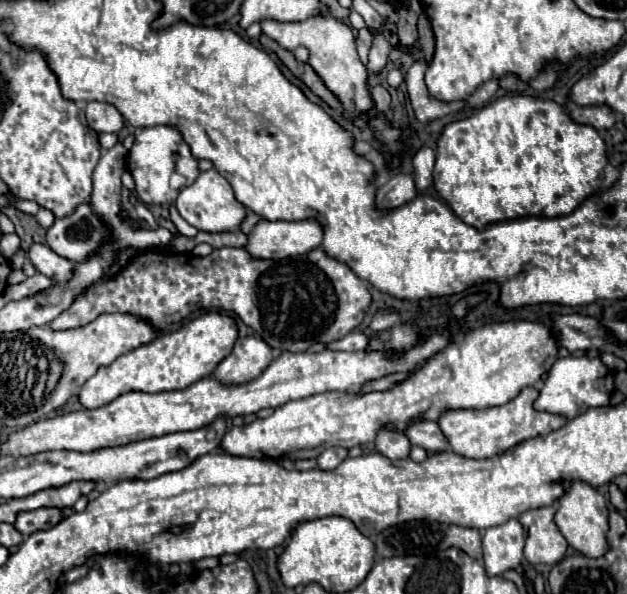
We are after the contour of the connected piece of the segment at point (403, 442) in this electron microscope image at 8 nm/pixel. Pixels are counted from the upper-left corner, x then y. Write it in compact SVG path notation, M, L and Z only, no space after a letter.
M381 430L377 440L375 440L377 450L387 456L387 458L407 458L411 452L411 442L403 432L391 432L391 430Z

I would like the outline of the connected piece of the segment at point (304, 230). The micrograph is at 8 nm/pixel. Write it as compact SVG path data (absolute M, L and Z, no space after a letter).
M295 220L295 222L257 222L255 230L249 234L245 250L253 258L289 258L307 254L321 246L323 228L317 220Z

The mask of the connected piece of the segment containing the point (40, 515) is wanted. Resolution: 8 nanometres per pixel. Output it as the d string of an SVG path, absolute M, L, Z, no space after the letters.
M37 508L31 512L21 512L15 520L15 528L23 536L31 536L39 530L49 530L51 526L57 526L63 520L61 508Z

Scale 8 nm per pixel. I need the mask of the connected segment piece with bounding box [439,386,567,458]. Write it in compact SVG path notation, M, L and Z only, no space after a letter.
M529 386L529 388L523 388L519 396L515 396L511 402L503 406L493 406L485 410L447 410L439 418L439 426L455 454L461 454L465 458L493 458L523 440L549 434L567 424L567 420L559 414L537 412L533 408L533 402L537 396L539 396L539 390Z

